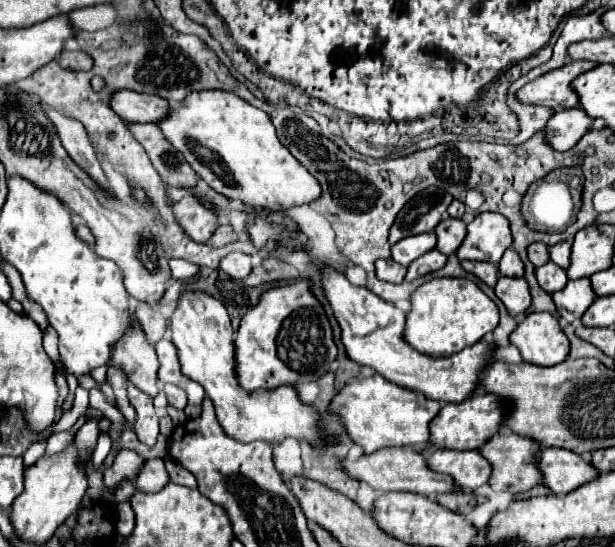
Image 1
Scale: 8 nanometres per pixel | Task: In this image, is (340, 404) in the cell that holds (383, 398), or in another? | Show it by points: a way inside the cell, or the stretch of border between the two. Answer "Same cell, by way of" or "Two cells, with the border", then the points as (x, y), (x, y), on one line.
Same cell, by way of (382, 399)

